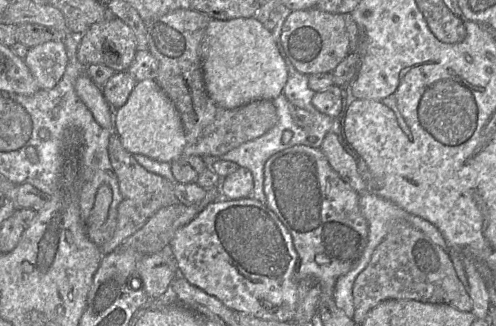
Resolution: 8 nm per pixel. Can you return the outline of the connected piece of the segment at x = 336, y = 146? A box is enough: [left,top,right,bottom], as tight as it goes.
[320,132,366,194]

